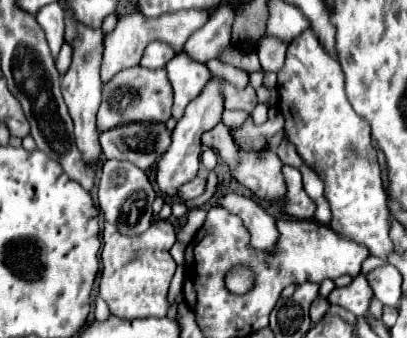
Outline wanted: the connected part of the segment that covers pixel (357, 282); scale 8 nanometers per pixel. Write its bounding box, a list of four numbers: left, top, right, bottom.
[327,274,373,316]

